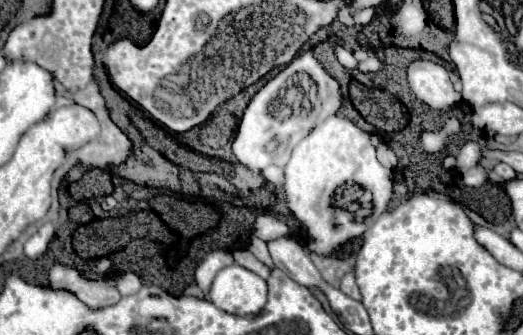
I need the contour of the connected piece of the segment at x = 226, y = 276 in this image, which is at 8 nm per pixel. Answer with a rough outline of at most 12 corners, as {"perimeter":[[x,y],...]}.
{"perimeter":[[231,264],[217,272],[209,300],[229,314],[257,314],[267,284]]}

